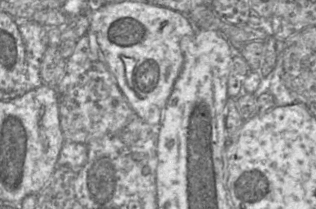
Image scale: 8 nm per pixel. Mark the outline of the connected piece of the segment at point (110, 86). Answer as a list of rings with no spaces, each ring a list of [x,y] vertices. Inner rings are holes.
[[[93,33],[81,37],[67,60],[64,77],[55,86],[59,94],[60,125],[68,141],[87,145],[122,130],[136,115],[105,63]]]

